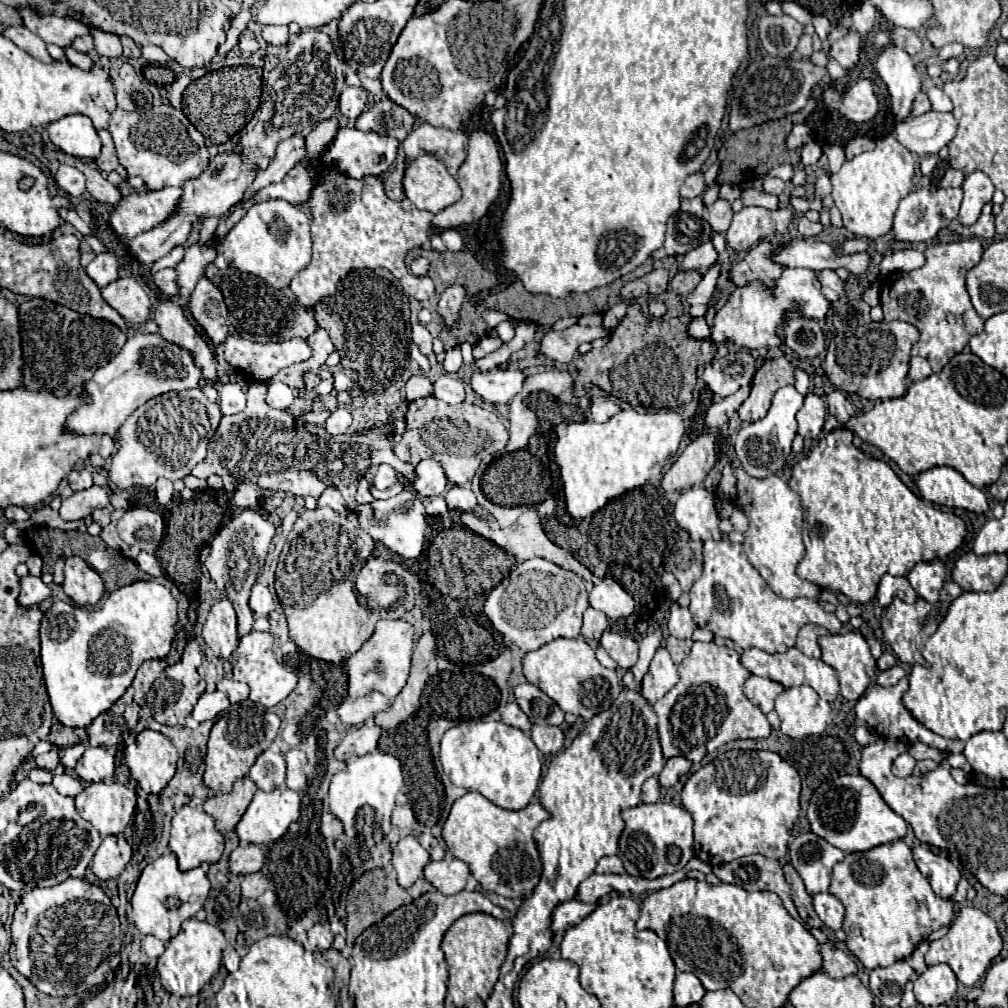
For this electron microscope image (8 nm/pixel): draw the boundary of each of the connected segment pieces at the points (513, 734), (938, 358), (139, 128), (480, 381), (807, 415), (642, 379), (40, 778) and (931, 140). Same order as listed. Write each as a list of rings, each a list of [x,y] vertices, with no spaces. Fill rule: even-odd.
[[[495,710],[478,719],[461,721],[459,725],[445,731],[441,739],[441,765],[451,780],[450,783],[445,783],[446,805],[440,820],[432,828],[432,834],[438,834],[443,848],[446,848],[442,828],[456,799],[469,791],[479,791],[483,797],[487,797],[501,809],[525,809],[539,787],[543,763],[539,759],[539,749],[535,747],[531,737],[521,729],[505,725],[501,721],[499,711]]]
[[[977,237],[955,243],[939,243],[925,251],[925,265],[909,273],[889,273],[881,279],[881,307],[885,321],[905,321],[919,329],[919,343],[913,347],[913,355],[925,357],[933,373],[939,373],[957,353],[965,349],[969,339],[983,331],[983,319],[973,309],[967,289],[965,273],[973,269],[983,255],[981,241]]]
[[[173,105],[151,107],[147,113],[129,113],[117,107],[107,129],[113,135],[119,163],[127,169],[127,175],[143,177],[151,191],[167,185],[181,187],[189,177],[197,177],[207,167],[209,153],[203,135]]]
[[[475,369],[471,375],[471,387],[481,399],[493,405],[509,403],[523,385],[525,375],[519,369],[493,369],[493,371],[479,371]]]
[[[805,395],[805,403],[797,413],[797,423],[799,423],[799,435],[805,439],[817,439],[823,423],[825,423],[825,415],[827,415],[827,407],[823,397],[819,395]]]
[[[629,305],[627,315],[621,319],[619,327],[615,329],[615,335],[605,345],[605,349],[591,349],[589,353],[577,357],[577,381],[575,381],[575,393],[581,397],[587,393],[587,387],[597,385],[599,389],[611,393],[613,397],[627,401],[633,407],[645,407],[645,409],[675,409],[681,405],[691,403],[693,399],[693,387],[697,381],[697,367],[701,363],[707,363],[713,359],[713,343],[711,341],[697,341],[689,335],[689,323],[691,315],[685,313],[677,319],[653,319],[647,313],[641,311],[639,305]],[[607,351],[613,351],[615,355],[615,367],[611,369],[611,357],[607,357]]]
[[[33,769],[33,771],[29,773],[29,779],[31,779],[33,783],[39,783],[39,785],[49,785],[49,783],[53,781],[53,773],[47,771],[47,769]]]
[[[929,111],[921,117],[907,119],[899,123],[893,137],[917,155],[939,153],[945,145],[953,141],[957,133],[957,121],[951,113]]]

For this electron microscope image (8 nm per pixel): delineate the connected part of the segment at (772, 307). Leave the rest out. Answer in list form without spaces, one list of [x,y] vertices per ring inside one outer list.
[[[785,269],[775,289],[769,291],[761,283],[749,283],[747,287],[737,287],[731,299],[717,311],[715,325],[711,327],[711,341],[731,341],[745,349],[777,347],[779,337],[775,335],[777,325],[783,319],[785,309],[799,309],[804,317],[824,319],[831,303],[823,297],[819,285],[819,273],[811,269]]]

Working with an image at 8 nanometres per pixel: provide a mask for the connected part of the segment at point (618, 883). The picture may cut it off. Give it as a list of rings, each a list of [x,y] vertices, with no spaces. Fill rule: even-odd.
[[[696,856],[693,857],[687,865],[673,874],[667,874],[654,880],[648,880],[643,877],[633,877],[625,875],[603,875],[603,873],[593,873],[589,875],[577,891],[577,899],[585,903],[597,903],[603,897],[611,893],[632,893],[641,894],[653,892],[659,889],[668,888],[674,883],[684,879],[691,870],[697,870],[705,875],[712,873],[712,866],[709,863],[701,861]]]

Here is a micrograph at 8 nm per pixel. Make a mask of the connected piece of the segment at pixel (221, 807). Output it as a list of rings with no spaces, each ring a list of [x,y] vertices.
[[[241,777],[239,781],[235,781],[229,793],[219,793],[205,801],[205,811],[215,819],[215,827],[221,833],[235,829],[245,809],[249,807],[255,791],[257,785],[249,777]]]

